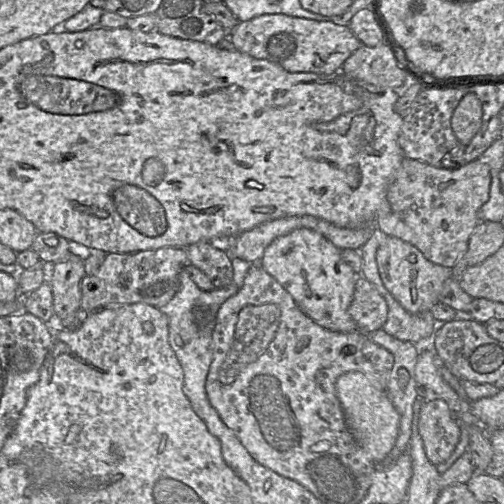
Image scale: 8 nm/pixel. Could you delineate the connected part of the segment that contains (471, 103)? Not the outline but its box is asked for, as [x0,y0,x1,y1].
[451,93,482,144]

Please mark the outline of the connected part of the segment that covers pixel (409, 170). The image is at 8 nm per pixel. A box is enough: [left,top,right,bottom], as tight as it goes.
[376,157,491,270]

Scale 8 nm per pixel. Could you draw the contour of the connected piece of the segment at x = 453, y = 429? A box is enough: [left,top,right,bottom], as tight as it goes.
[417,399,460,466]

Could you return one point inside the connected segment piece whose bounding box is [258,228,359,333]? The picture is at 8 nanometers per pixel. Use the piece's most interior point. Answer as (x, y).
(309, 267)

